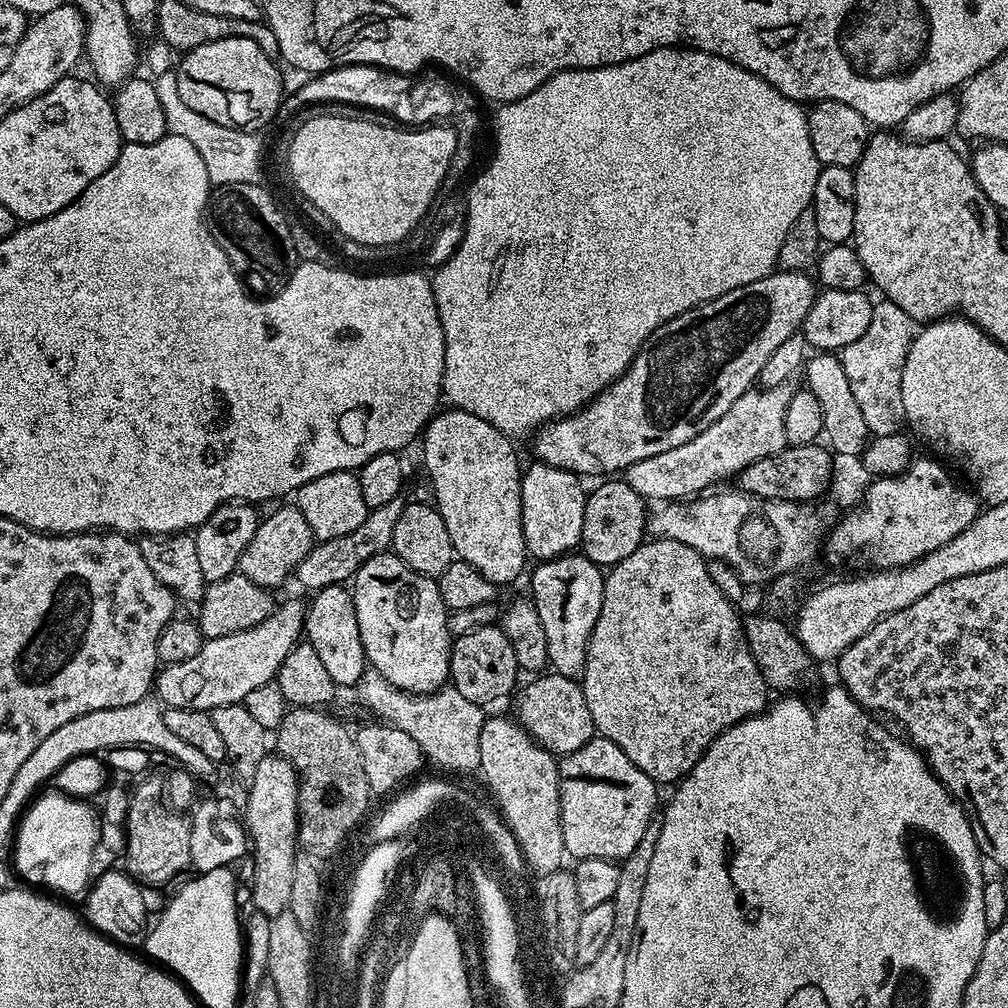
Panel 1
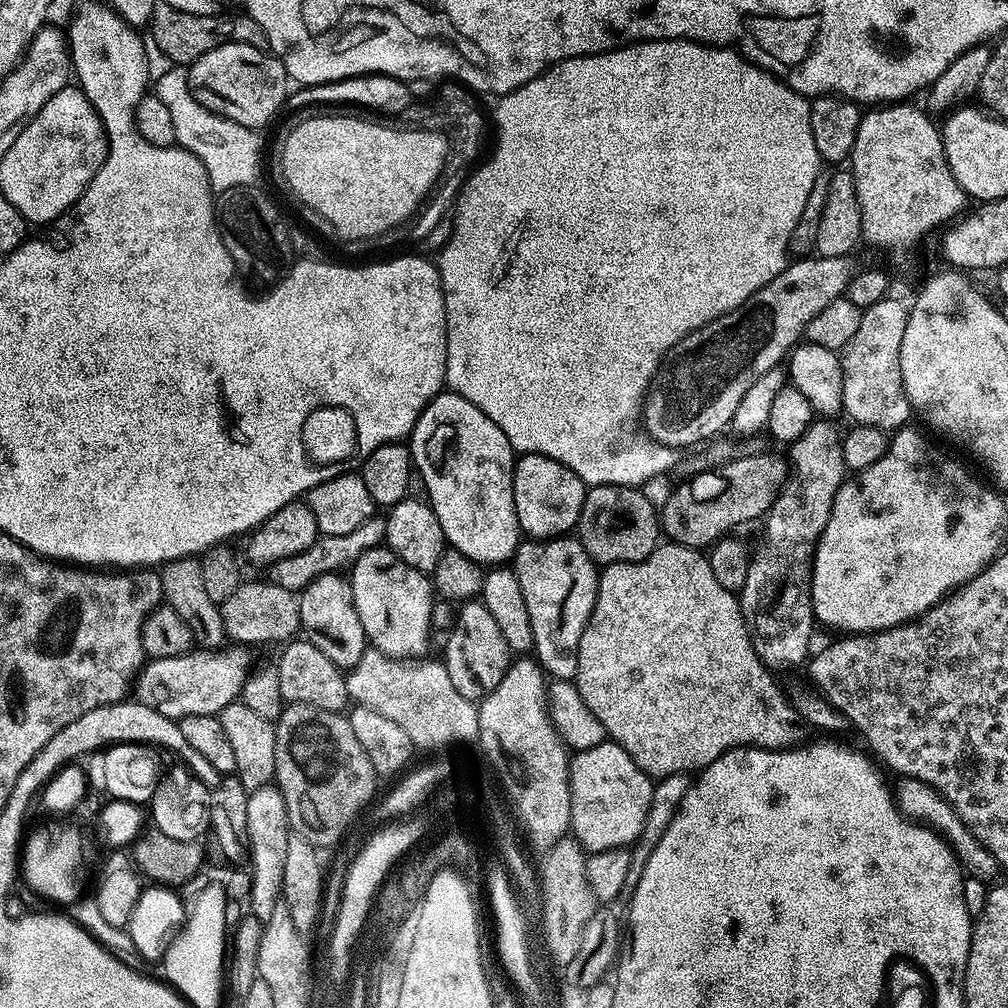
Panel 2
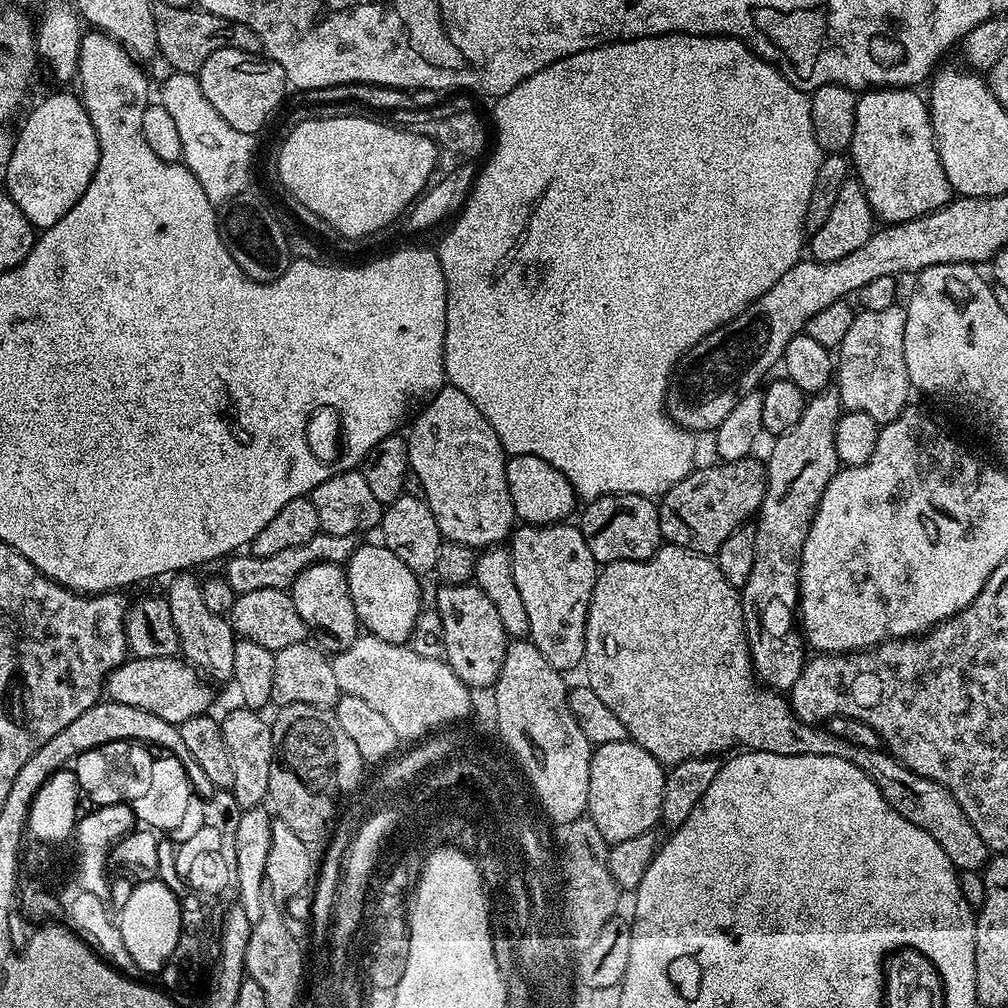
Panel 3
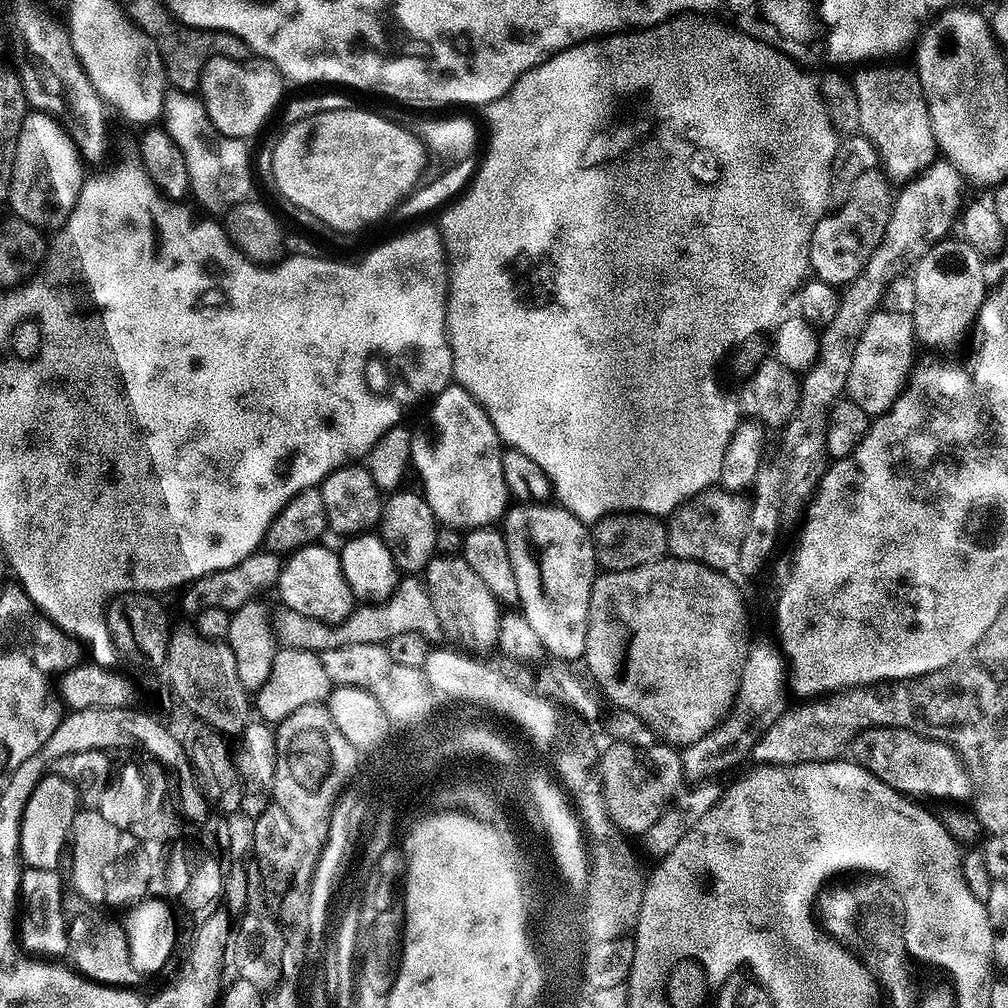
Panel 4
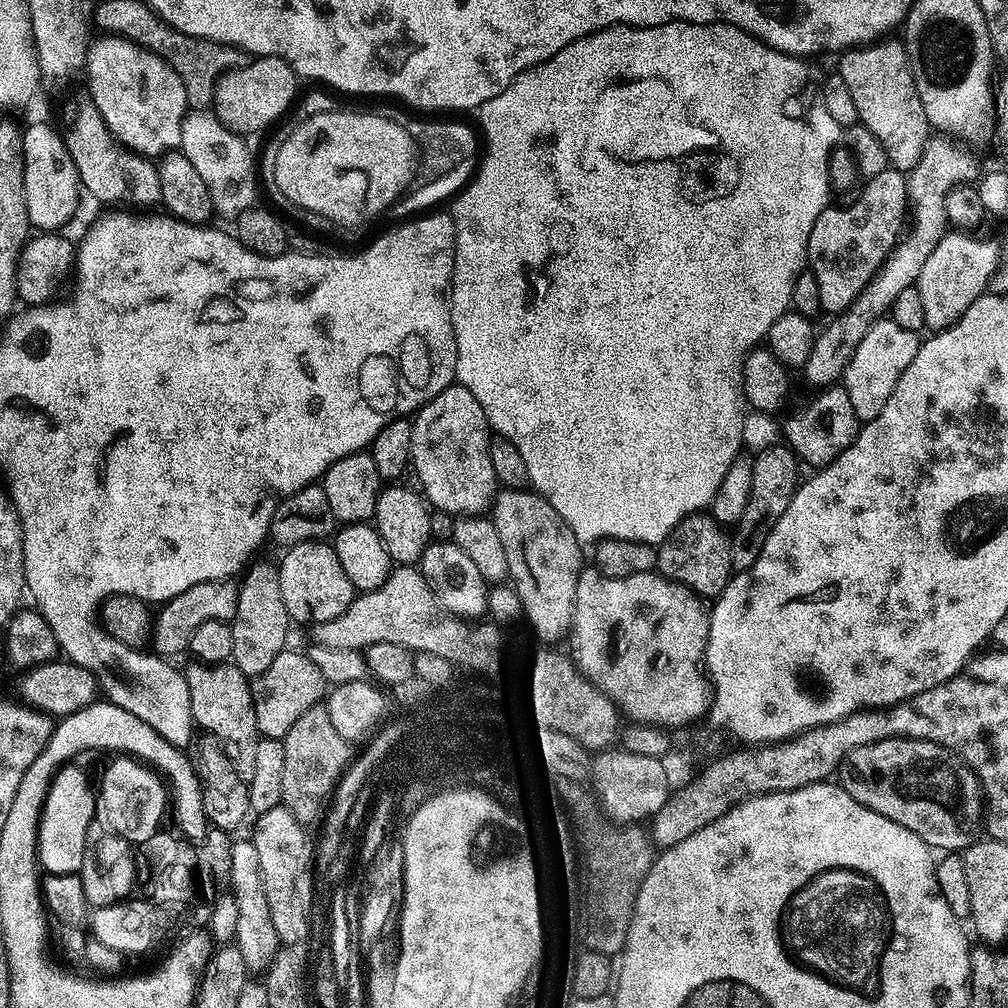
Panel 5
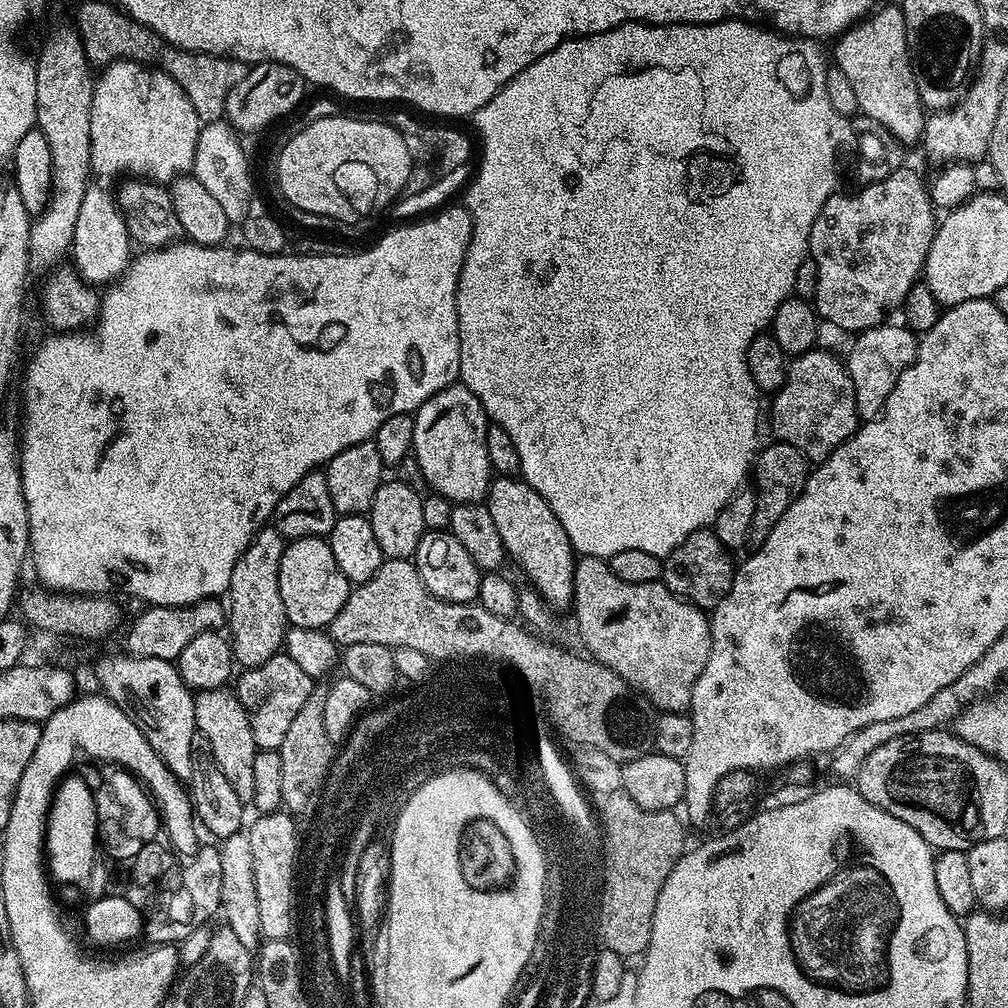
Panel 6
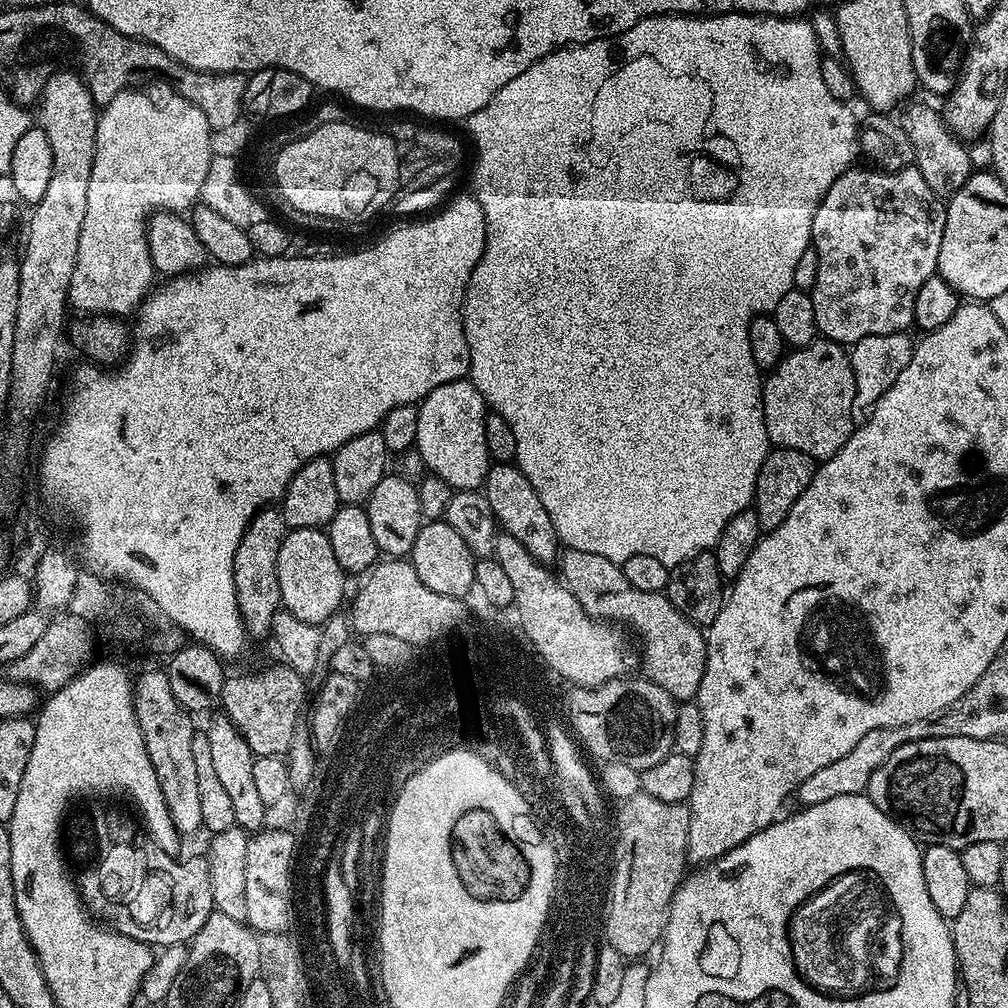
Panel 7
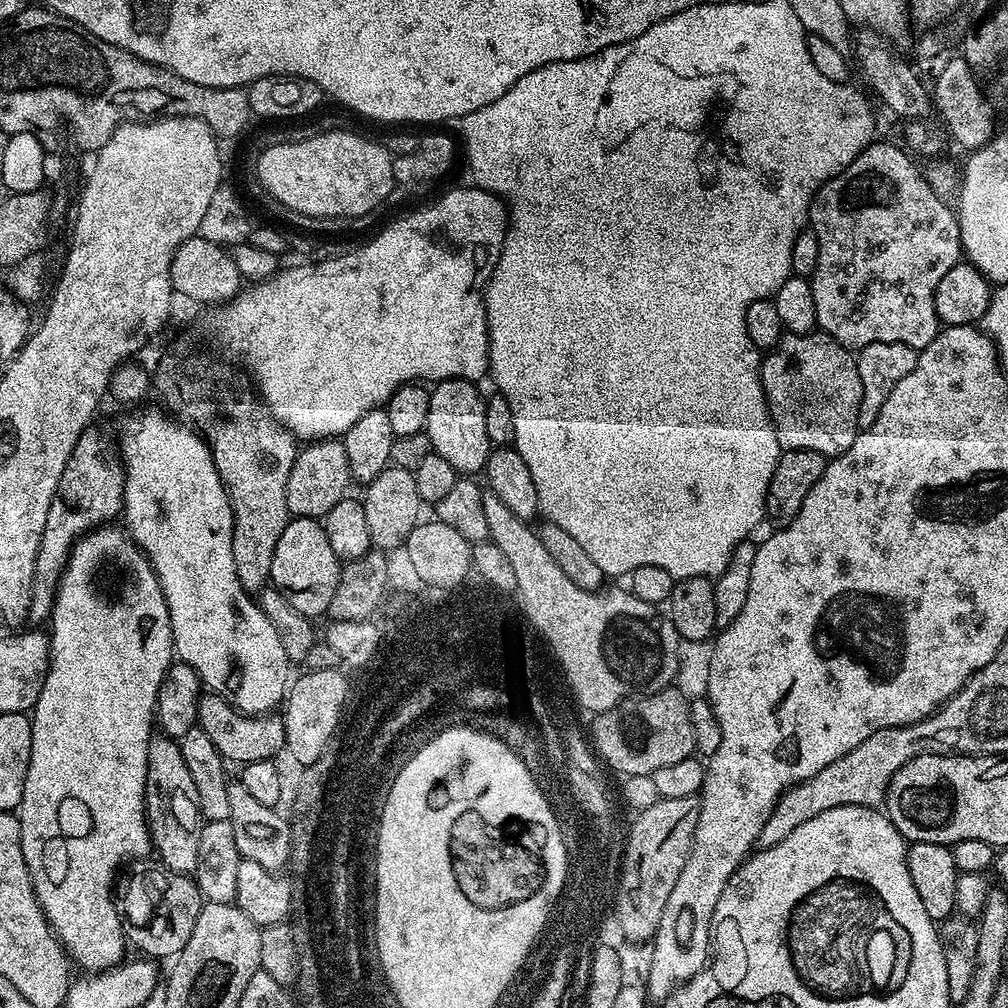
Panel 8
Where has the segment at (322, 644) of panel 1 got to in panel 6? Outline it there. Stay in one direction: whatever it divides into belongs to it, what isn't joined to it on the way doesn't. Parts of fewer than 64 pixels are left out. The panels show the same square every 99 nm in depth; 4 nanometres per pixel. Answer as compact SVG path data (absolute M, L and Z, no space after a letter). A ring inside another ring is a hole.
M307 536L301 540L291 541L282 554L282 566L278 570L278 586L282 590L282 606L286 606L289 625L293 628L327 629L328 624L346 606L350 585L346 574L338 570L334 562L334 550L330 550L327 539L318 536Z

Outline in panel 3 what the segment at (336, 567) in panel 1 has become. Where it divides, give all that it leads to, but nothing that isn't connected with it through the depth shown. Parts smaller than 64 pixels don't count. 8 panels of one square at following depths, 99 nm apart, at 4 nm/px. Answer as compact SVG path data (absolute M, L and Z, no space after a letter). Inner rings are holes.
M319 531L314 538L310 538L310 542L302 542L302 546L289 546L288 549L281 550L279 554L270 554L269 556L233 555L223 565L225 568L222 569L222 575L225 582L238 594L250 594L250 590L274 590L275 588L288 590L296 581L297 574L310 566L315 564L347 565L356 547L358 547L356 536L339 536Z

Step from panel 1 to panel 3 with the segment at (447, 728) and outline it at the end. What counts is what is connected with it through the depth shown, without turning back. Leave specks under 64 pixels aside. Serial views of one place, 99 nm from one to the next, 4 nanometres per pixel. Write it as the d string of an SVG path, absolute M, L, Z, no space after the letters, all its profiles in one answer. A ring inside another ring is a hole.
M371 634L357 635L350 647L331 657L334 679L341 693L367 702L394 729L401 741L419 741L442 724L464 720L472 712L473 693L443 659L423 657L409 646L391 644Z

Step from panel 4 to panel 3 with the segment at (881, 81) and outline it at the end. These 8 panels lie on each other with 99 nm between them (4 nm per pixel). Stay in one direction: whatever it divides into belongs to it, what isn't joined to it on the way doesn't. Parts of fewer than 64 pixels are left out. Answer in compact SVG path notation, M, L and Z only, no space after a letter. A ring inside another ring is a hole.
M874 88L864 90L856 98L854 138L850 149L850 164L855 179L860 181L866 198L872 207L873 217L885 225L901 224L919 216L925 216L943 208L954 193L942 170L940 155L936 149L936 135L925 97L912 88Z

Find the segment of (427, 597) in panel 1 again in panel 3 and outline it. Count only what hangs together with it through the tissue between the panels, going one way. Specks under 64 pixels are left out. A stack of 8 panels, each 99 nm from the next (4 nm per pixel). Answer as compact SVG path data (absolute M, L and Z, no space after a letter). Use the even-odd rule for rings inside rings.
M361 543L346 565L350 598L354 598L356 619L371 635L391 644L404 644L414 630L422 609L420 603L421 577L401 562L383 543Z

